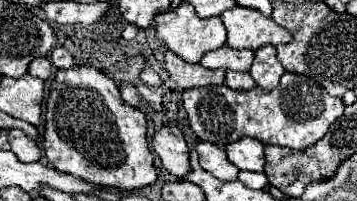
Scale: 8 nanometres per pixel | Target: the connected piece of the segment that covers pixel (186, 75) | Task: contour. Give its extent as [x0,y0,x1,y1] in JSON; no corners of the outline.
[164,50,226,90]

